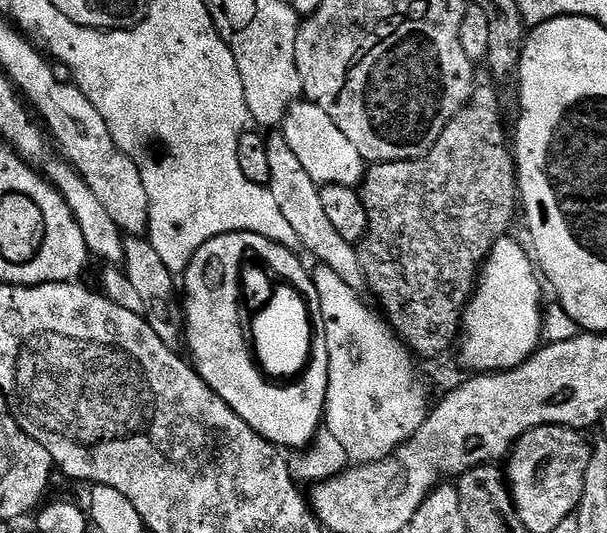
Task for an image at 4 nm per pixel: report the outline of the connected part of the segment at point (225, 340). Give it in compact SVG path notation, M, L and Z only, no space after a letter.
M225 233L221 237L213 237L213 241L205 241L201 249L193 257L193 261L187 266L185 280L187 279L187 295L185 291L185 344L191 350L190 362L195 371L245 421L257 434L265 437L270 443L274 443L280 449L295 447L294 449L306 449L311 446L316 435L321 430L321 424L325 419L327 410L327 390L329 379L325 374L325 367L329 363L329 345L323 343L320 363L315 368L309 369L309 377L299 387L292 390L277 390L264 385L260 380L261 373L255 367L246 349L246 333L244 331L244 316L239 313L239 278L243 275L243 258L263 255L263 265L270 265L275 259L287 259L294 264L297 259L296 252L285 249L257 233Z

